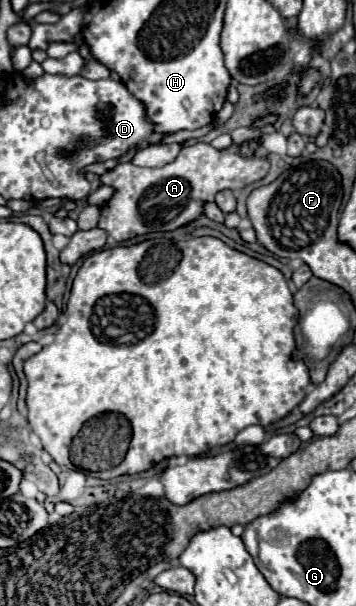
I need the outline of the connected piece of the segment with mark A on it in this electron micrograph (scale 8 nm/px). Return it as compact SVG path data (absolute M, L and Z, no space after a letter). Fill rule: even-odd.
M197 142L183 146L179 156L161 168L139 168L131 162L123 162L101 176L101 182L109 182L115 192L101 208L99 228L119 244L151 232L173 232L197 220L203 214L203 204L213 202L217 192L243 190L245 186L263 180L267 172L267 150L261 146L253 158L243 158L237 154L237 146L217 150L209 144Z

